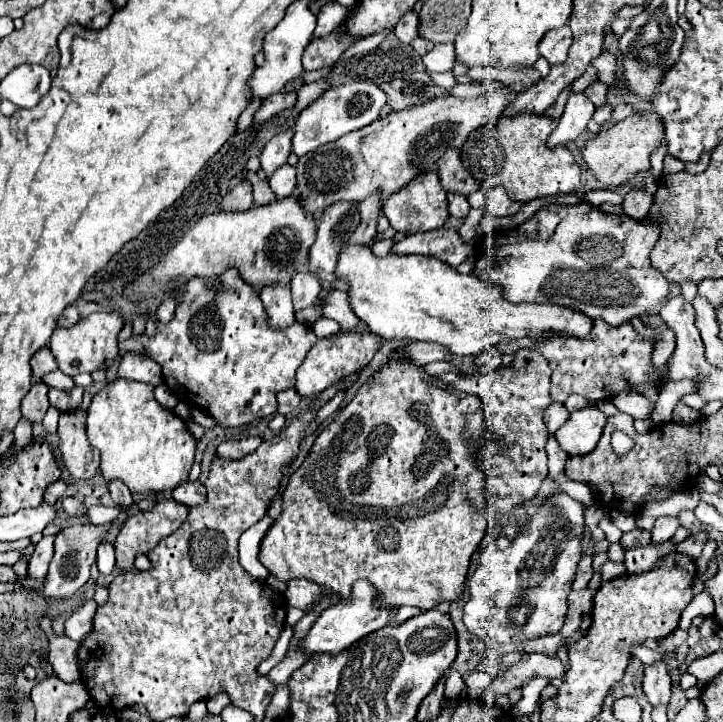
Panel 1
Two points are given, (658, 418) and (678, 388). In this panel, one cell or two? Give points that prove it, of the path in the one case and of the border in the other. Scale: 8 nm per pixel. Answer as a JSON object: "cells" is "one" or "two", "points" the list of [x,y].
{"cells":"one","points":[[666,403]]}

